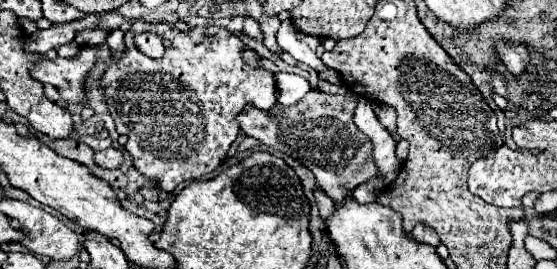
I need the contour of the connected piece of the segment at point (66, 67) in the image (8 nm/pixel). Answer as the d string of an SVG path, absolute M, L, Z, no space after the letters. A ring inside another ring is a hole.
M82 45L76 57L56 57L54 61L42 59L42 65L32 69L32 77L36 77L42 83L54 85L64 103L82 103L86 99L84 83L88 79L88 73L96 67L96 63L98 47Z

